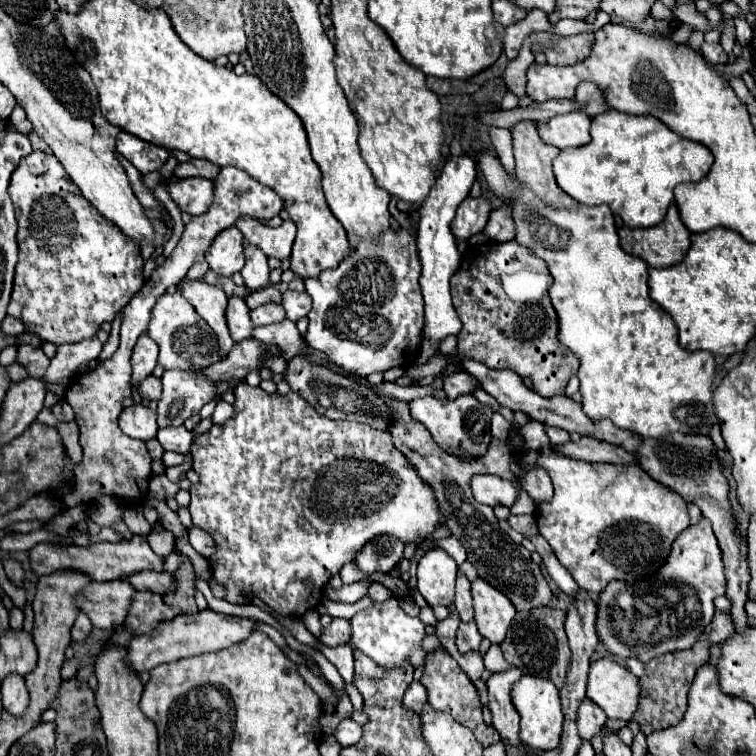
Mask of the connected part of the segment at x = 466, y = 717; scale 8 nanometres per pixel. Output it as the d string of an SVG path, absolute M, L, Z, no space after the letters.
M437 648L437 650L433 650L433 652L429 652L425 656L425 672L421 676L421 684L427 688L429 704L433 708L443 710L443 712L449 712L459 724L463 724L471 732L479 728L479 744L483 748L499 742L499 734L495 732L495 728L483 724L481 702L479 702L479 694L477 694L473 682L469 680L469 676L459 668L459 664L443 648Z

